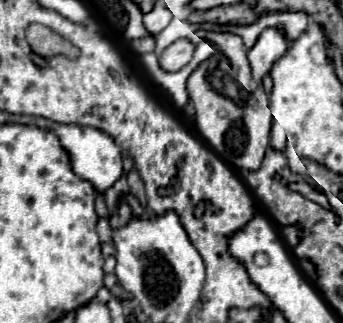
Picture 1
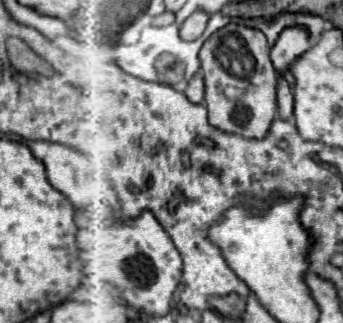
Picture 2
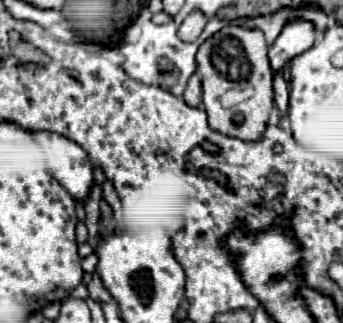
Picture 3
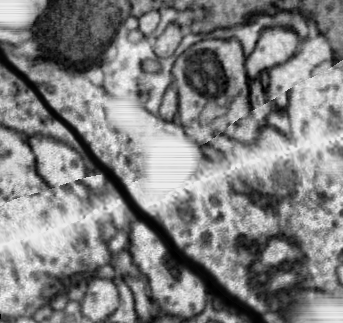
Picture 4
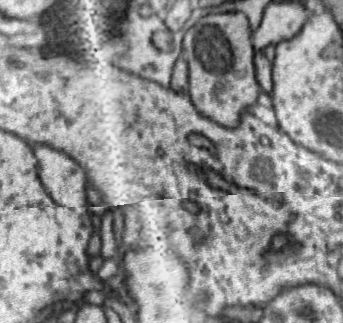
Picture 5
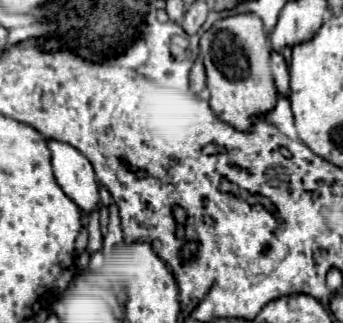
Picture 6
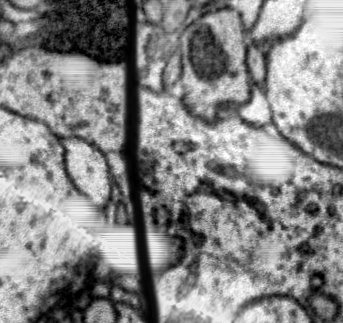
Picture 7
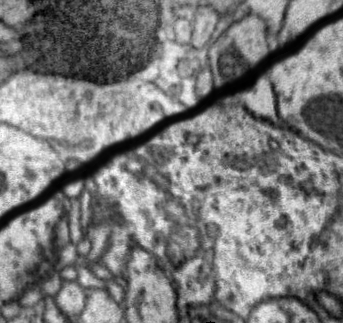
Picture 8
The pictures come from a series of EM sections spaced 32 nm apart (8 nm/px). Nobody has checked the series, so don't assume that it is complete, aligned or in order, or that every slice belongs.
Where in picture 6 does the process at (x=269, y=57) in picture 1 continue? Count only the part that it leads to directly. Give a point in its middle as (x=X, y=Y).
(x=301, y=18)

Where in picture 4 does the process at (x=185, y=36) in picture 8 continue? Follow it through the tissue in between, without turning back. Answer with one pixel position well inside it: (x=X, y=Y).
(x=148, y=24)

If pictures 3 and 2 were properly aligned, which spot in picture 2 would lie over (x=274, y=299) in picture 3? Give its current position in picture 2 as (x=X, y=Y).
(x=270, y=286)

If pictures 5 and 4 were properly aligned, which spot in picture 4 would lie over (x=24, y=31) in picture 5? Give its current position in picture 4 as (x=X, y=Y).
(x=9, y=42)

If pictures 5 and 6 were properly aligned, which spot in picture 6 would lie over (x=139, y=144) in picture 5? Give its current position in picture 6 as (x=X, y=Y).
(x=154, y=154)

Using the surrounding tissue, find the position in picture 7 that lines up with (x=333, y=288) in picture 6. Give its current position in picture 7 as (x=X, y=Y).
(x=316, y=288)

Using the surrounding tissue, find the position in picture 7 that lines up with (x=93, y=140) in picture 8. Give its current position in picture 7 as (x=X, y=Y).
(x=94, y=120)

